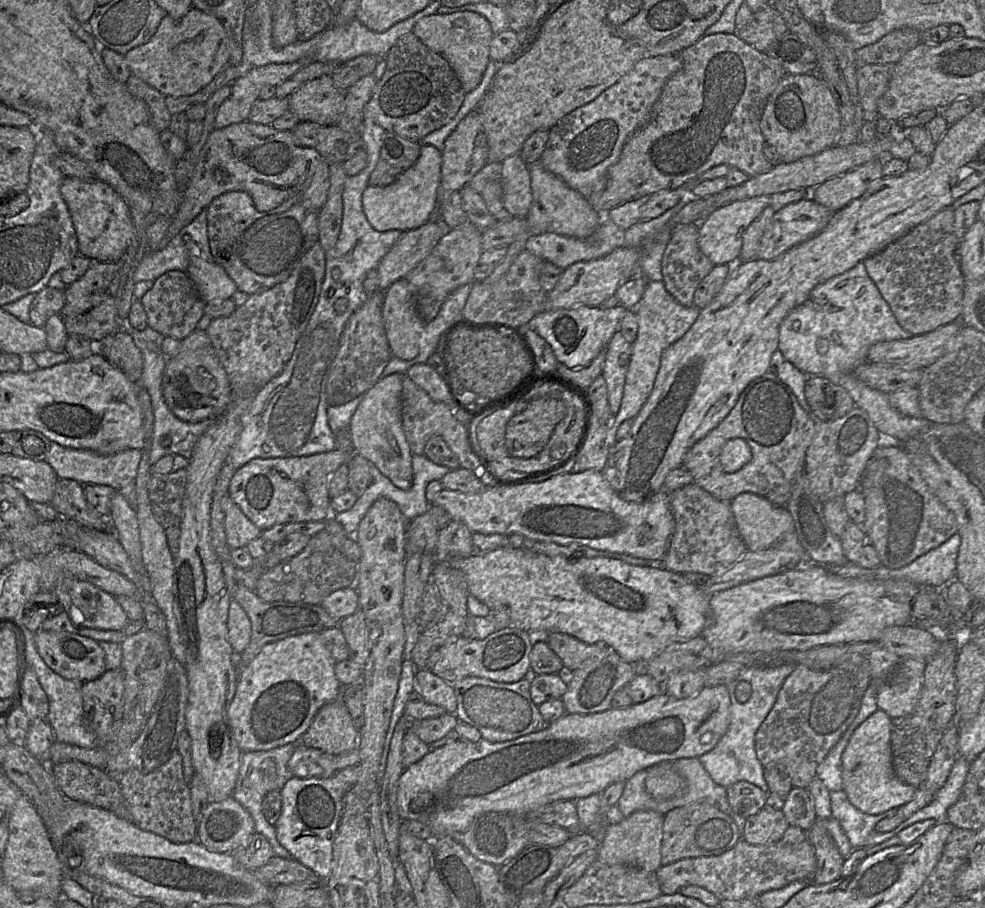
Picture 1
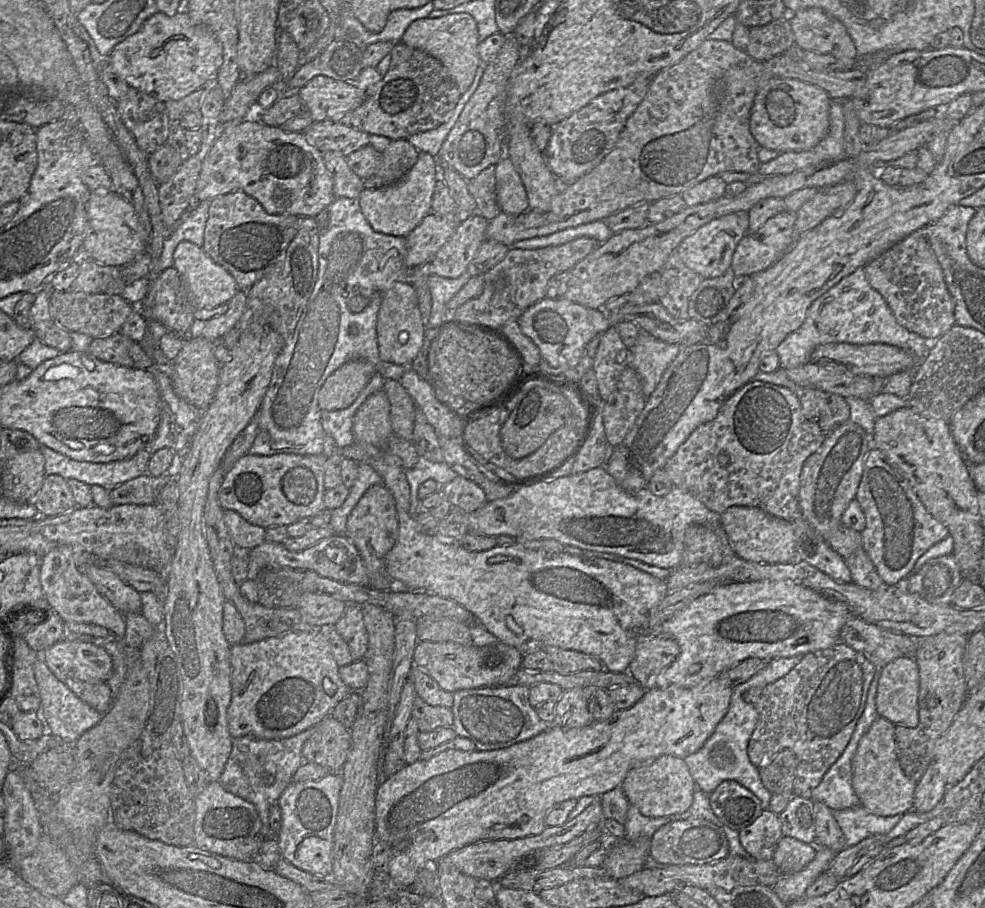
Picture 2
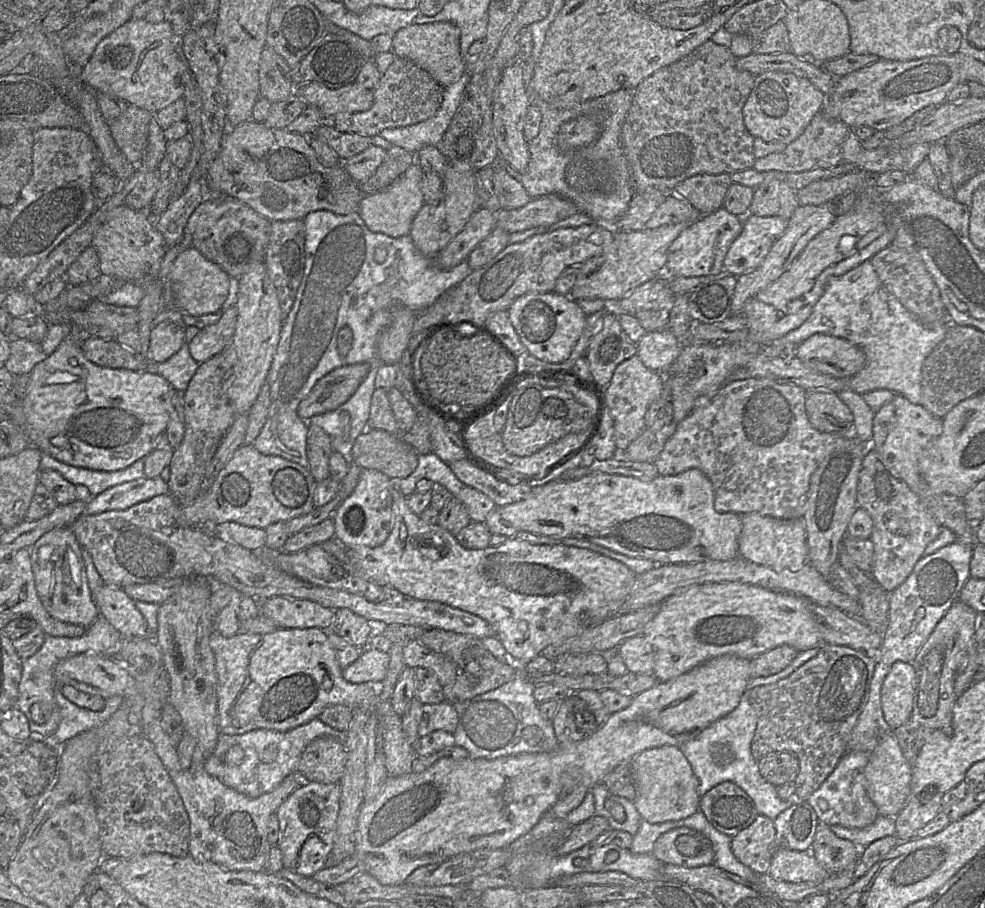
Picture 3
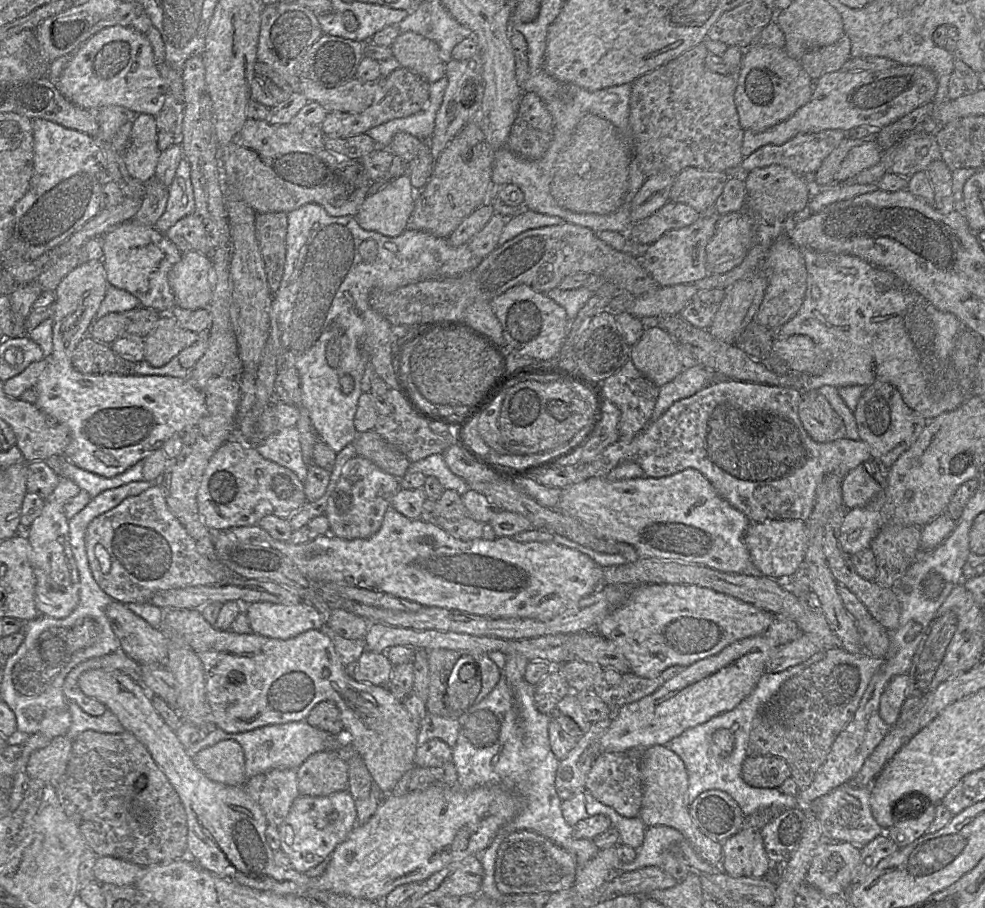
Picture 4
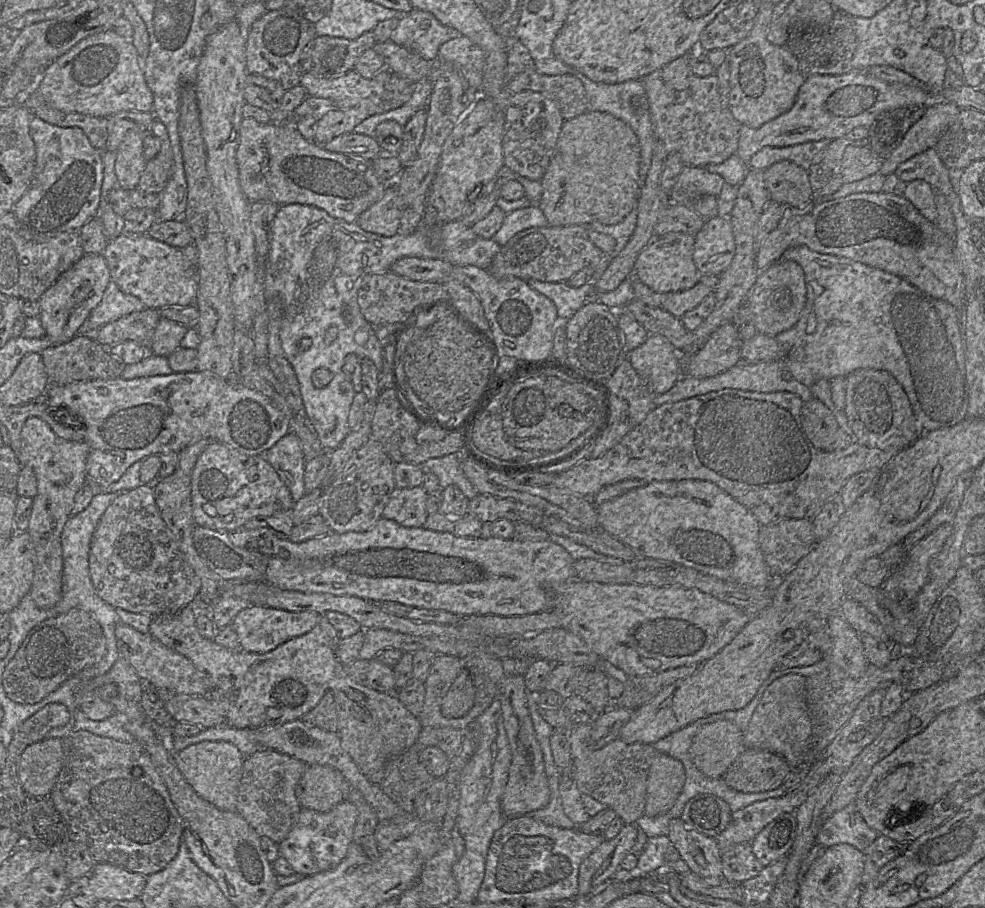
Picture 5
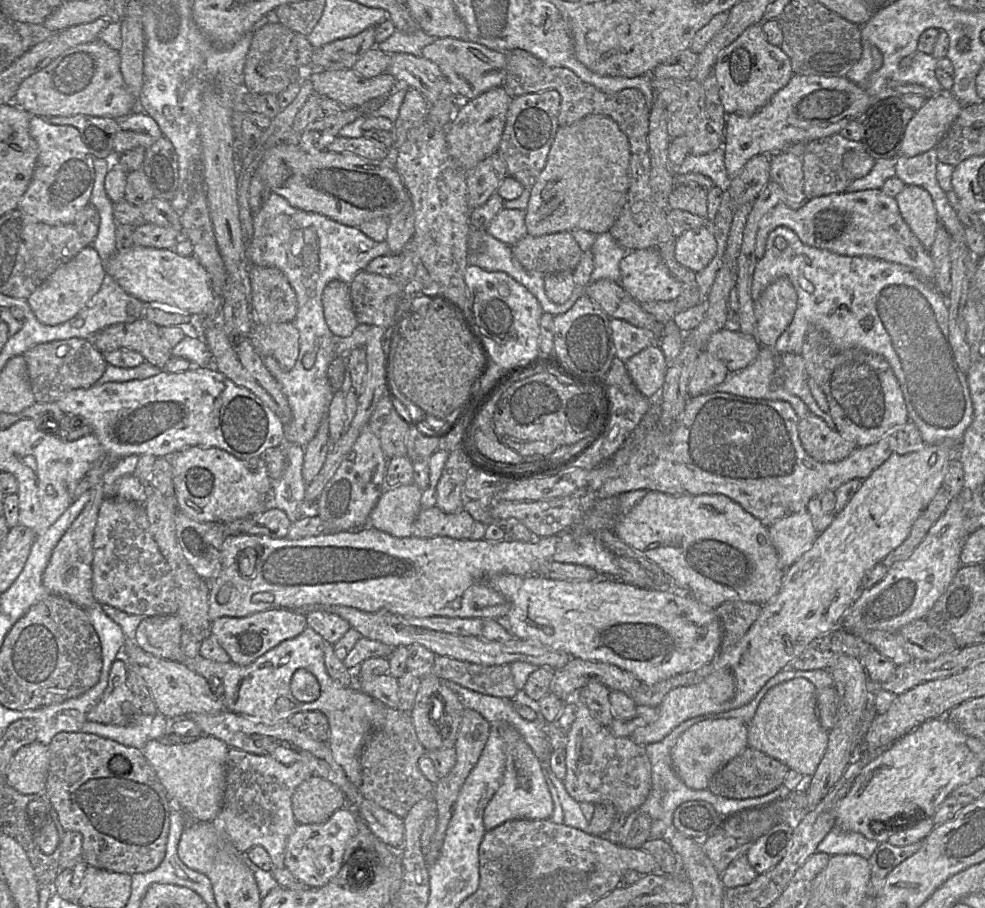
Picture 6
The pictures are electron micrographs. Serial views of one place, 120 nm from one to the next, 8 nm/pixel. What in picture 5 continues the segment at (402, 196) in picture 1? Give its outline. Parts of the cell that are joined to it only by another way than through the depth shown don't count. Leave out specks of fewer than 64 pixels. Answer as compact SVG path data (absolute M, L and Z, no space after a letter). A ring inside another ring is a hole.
M397 180L387 185L382 199L357 219L357 224L366 232L384 237L393 237L399 231L402 217L402 198L399 195Z

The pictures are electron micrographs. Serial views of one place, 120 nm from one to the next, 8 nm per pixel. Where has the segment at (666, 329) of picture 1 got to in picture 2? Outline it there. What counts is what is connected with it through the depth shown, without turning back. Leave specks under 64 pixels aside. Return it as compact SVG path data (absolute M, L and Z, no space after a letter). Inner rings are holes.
M640 330L631 350L630 367L638 374L646 398L650 397L667 367L678 355L681 346L664 342Z

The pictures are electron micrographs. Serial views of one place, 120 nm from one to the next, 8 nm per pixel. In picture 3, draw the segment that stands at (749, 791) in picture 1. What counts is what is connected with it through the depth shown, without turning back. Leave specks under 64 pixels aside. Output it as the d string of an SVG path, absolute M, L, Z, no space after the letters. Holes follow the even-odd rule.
M724 781L700 797L699 811L719 832L730 837L758 816L753 800L736 784Z

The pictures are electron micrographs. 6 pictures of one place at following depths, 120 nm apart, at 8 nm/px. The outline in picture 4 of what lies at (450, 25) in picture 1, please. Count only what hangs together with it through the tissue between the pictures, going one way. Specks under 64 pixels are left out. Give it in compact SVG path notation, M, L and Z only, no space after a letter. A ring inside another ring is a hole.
M413 31L399 33L391 45L393 57L425 81L434 83L445 77L446 63L440 58L438 44Z

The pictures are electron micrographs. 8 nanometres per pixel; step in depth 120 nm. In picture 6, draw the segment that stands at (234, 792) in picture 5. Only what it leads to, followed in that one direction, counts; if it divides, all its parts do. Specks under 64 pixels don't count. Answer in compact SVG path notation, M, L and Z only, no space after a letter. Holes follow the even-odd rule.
M201 734L188 744L166 745L162 740L151 740L141 752L169 797L189 820L212 822L224 801L229 748L223 741Z

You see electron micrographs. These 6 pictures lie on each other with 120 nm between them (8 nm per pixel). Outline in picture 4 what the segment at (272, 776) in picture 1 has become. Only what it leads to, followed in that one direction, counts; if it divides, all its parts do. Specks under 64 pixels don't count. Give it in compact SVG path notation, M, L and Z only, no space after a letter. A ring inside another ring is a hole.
M307 721L269 725L243 733L227 733L210 725L204 730L203 738L187 748L186 753L193 757L201 749L213 746L223 740L234 740L242 747L245 757L246 781L255 775L272 769L297 770L311 755L320 751L337 751L343 744L341 736L333 736L323 730L312 727Z

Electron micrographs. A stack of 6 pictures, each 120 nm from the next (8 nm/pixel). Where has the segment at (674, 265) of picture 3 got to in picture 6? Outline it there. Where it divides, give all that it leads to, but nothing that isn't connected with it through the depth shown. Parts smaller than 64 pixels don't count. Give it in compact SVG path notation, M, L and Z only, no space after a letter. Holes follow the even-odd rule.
M656 249L627 251L620 262L619 284L638 303L670 302L682 292Z

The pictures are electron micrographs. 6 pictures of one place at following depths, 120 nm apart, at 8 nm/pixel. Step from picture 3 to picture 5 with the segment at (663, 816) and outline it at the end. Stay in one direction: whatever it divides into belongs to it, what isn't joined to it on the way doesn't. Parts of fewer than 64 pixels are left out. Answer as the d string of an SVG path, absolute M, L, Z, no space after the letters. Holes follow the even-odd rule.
M657 752L650 766L644 815L667 813L675 804L685 783L685 769L679 760ZM680 817L671 820L668 837L691 873L723 881L722 852L715 838L688 828Z

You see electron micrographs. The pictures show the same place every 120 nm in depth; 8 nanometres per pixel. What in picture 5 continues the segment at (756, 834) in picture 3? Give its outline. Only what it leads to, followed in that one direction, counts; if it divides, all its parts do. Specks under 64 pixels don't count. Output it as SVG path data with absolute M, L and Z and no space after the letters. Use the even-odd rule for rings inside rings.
M740 843L722 852L724 880L730 884L741 884L756 877L763 869L753 853L752 844Z

